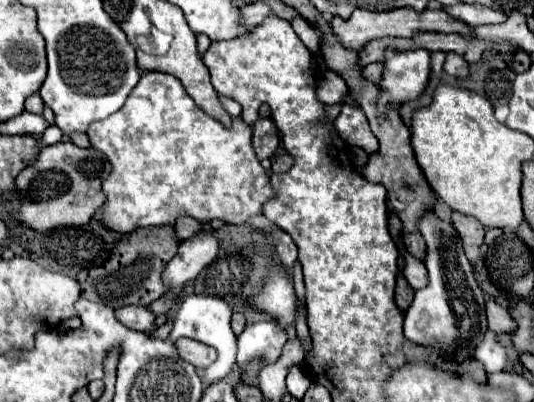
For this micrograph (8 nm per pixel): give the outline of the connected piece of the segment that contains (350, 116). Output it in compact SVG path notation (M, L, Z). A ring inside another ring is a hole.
M343 105L339 117L335 119L335 129L339 133L339 137L349 143L349 145L357 145L361 147L365 153L375 153L379 149L379 141L377 137L371 133L369 123L365 119L365 113L359 107L349 107Z

